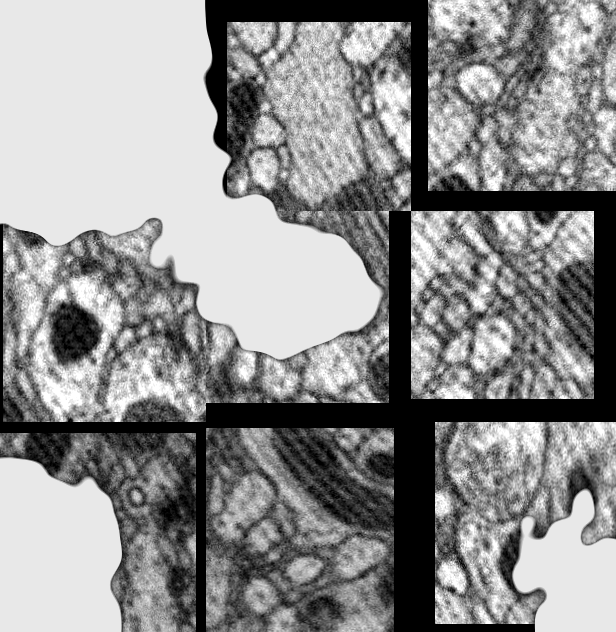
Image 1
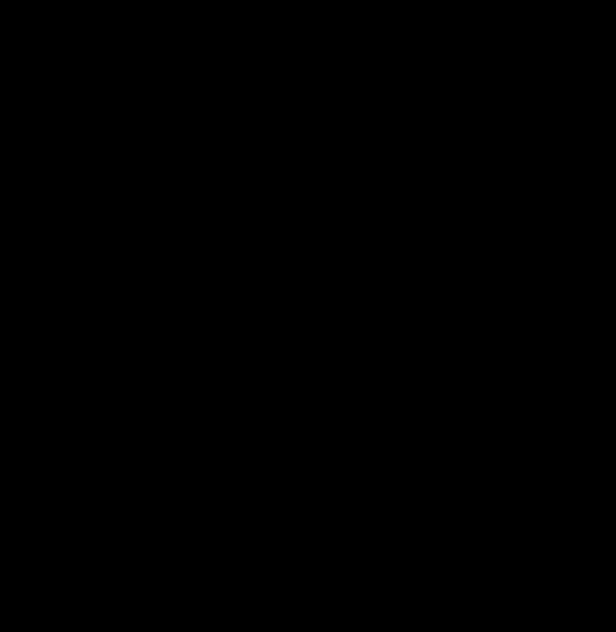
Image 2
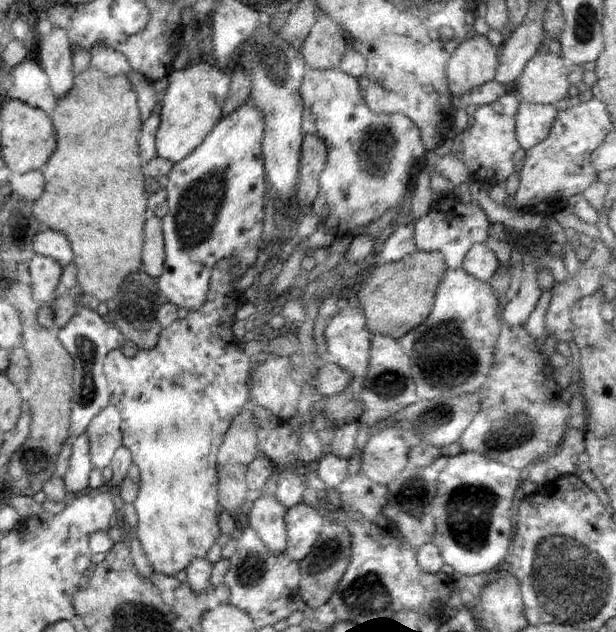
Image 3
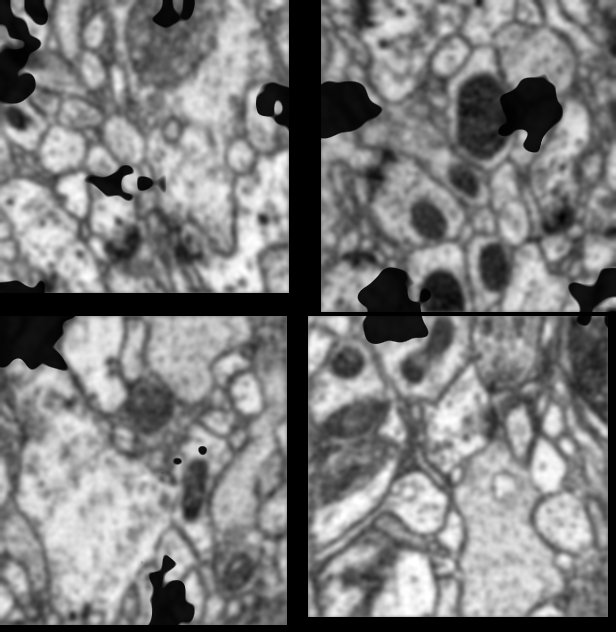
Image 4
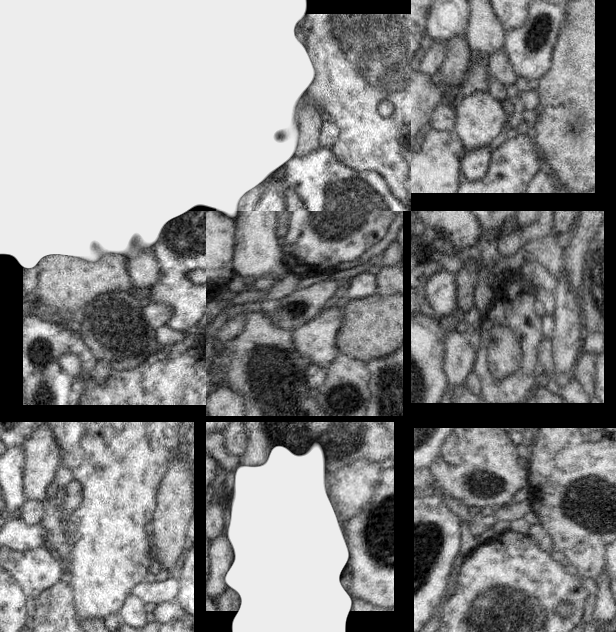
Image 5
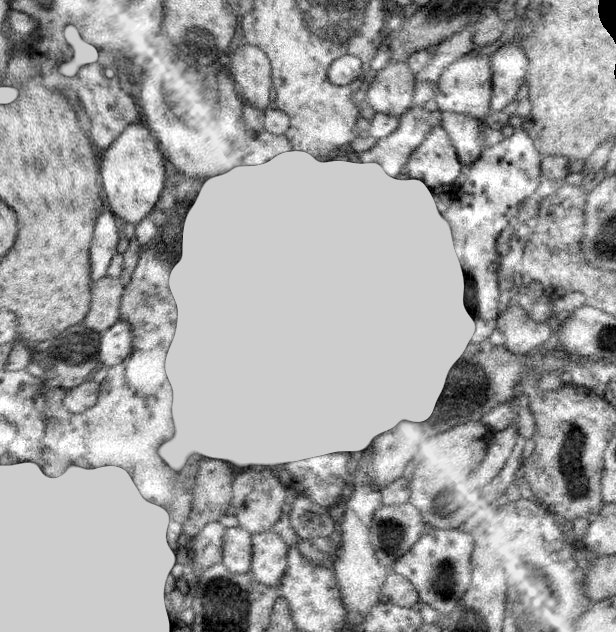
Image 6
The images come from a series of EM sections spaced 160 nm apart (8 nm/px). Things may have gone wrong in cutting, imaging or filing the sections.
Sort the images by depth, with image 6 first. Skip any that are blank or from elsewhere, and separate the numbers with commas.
6, 4, 3, 5, 1

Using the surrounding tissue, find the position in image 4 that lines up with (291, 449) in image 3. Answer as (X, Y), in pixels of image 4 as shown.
(597, 232)

